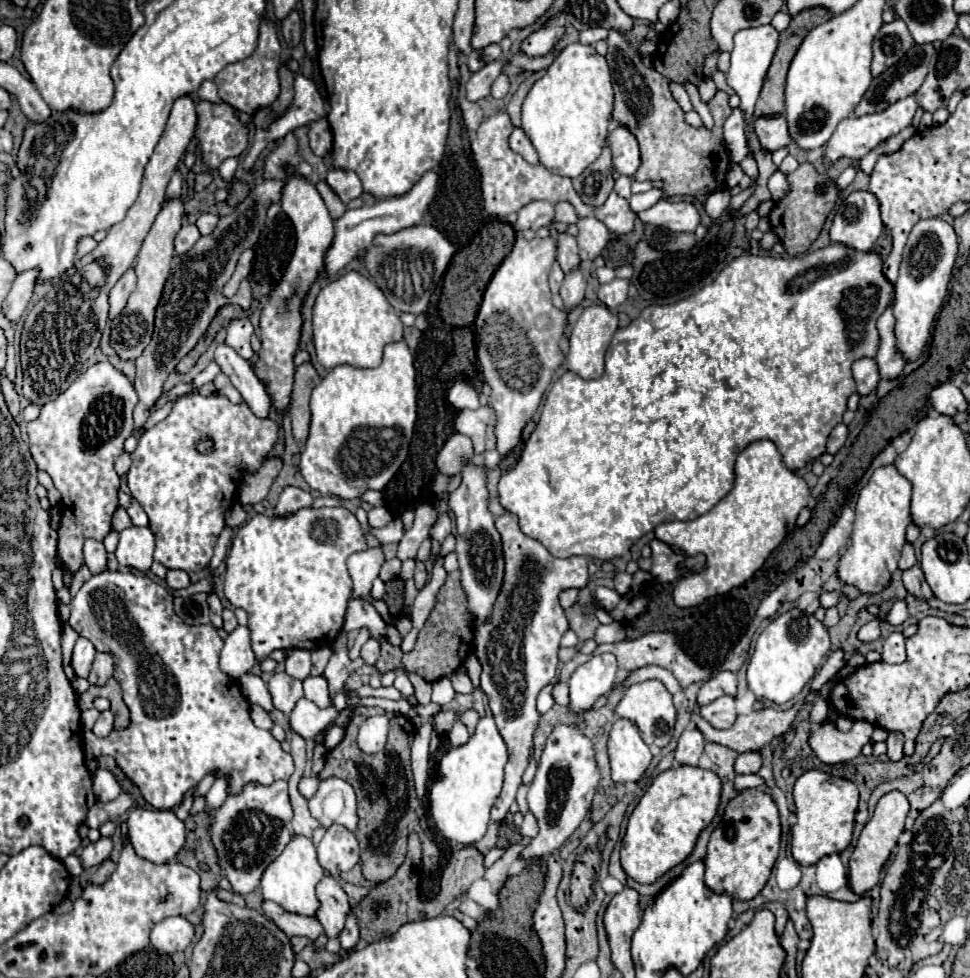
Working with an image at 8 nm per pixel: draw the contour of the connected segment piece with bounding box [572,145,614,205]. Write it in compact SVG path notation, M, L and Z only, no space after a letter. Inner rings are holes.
M606 145L602 149L602 155L576 179L572 179L574 189L588 201L590 205L602 205L604 197L614 189L614 177L612 177L612 153Z

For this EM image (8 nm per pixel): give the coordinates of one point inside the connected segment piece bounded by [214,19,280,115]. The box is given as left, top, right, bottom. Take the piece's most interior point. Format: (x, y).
(247, 85)

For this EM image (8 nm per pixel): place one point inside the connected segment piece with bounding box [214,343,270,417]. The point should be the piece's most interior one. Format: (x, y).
(237, 368)

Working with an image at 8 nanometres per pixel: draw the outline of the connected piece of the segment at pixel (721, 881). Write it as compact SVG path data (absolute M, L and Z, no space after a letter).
M766 789L740 791L724 811L720 825L712 831L706 855L706 885L714 893L728 893L736 899L752 899L770 877L780 851L780 817L774 799Z

